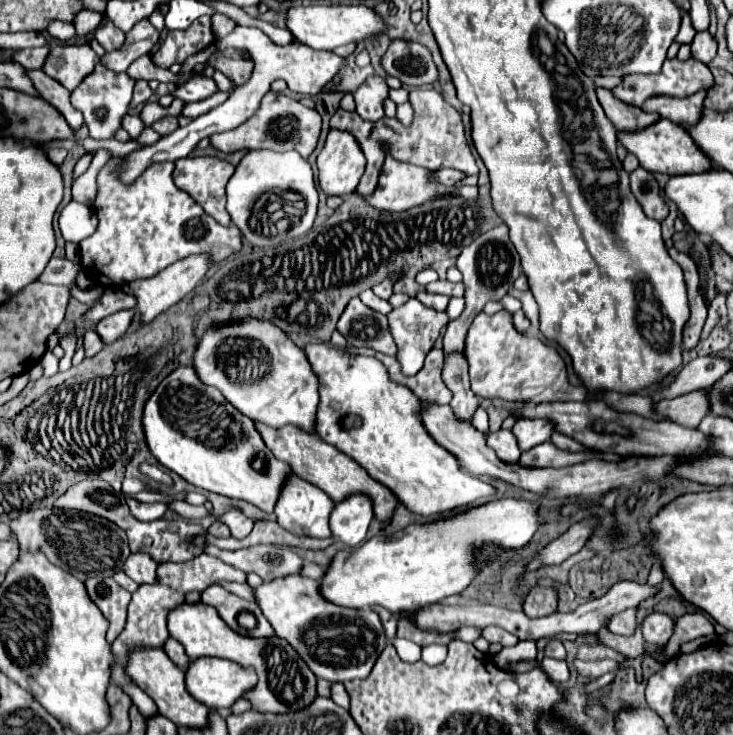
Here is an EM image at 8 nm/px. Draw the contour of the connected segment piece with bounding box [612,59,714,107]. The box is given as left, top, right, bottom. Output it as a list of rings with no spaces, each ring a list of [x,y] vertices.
[[[666,59],[664,61],[664,71],[660,71],[658,75],[628,75],[622,79],[622,83],[612,89],[614,95],[628,103],[628,105],[636,105],[636,107],[642,107],[642,103],[652,97],[652,95],[672,95],[672,97],[688,97],[700,89],[710,89],[714,85],[714,79],[712,79],[712,73],[710,69],[696,61],[696,59],[688,59],[688,61],[680,61],[680,59]]]

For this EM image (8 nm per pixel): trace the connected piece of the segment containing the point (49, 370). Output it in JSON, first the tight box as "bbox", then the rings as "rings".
{"bbox":[40,350,59,375],"rings":[[[46,350],[40,362],[43,365],[44,375],[56,374],[59,371],[59,359],[50,350]]]}

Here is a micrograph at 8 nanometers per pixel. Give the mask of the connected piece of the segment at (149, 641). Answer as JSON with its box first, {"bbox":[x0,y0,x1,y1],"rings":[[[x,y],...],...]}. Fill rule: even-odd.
{"bbox":[112,555,246,665],"rings":[[[200,555],[184,563],[160,563],[158,565],[158,583],[154,585],[140,585],[138,591],[132,595],[132,601],[128,605],[128,621],[120,637],[112,645],[112,653],[120,665],[128,663],[128,653],[136,645],[148,645],[148,647],[162,647],[166,639],[170,637],[166,629],[166,615],[170,609],[180,605],[184,601],[184,595],[188,591],[204,591],[210,587],[214,581],[226,579],[226,581],[238,581],[246,583],[246,573],[242,569],[226,565],[224,561],[210,557],[210,555]]]}

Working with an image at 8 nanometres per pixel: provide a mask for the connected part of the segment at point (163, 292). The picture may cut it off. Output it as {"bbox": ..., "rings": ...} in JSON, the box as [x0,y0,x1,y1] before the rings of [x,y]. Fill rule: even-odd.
{"bbox":[122,255,210,323],"rings":[[[206,255],[200,257],[186,257],[182,261],[176,261],[174,265],[166,267],[162,273],[158,273],[156,277],[150,279],[138,279],[132,281],[130,285],[124,285],[122,289],[130,295],[134,295],[138,299],[138,313],[140,313],[140,323],[150,323],[156,315],[160,315],[162,311],[170,309],[174,303],[178,303],[186,293],[190,293],[198,281],[206,275],[206,271],[210,269],[210,261],[206,261]]]}

